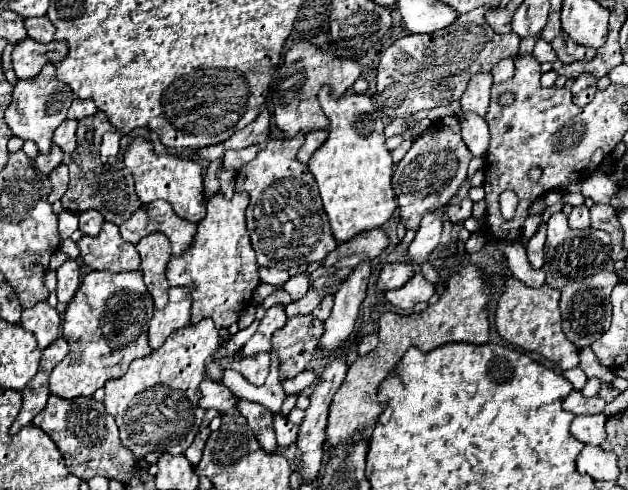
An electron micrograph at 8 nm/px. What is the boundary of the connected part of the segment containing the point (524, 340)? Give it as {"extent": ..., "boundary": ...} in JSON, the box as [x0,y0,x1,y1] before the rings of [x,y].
{"extent":[495,278,579,370],"boundary":[[[509,278],[505,292],[497,304],[495,326],[503,340],[523,350],[541,354],[543,358],[555,362],[561,370],[569,370],[579,364],[579,348],[573,342],[569,342],[561,330],[559,292],[547,284],[541,288],[531,288],[531,286],[525,286],[521,280]]]}

